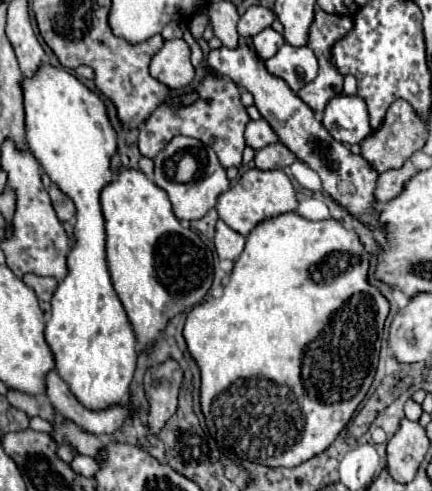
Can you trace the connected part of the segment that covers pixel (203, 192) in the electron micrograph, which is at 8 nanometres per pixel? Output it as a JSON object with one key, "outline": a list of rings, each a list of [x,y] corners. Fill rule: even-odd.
{"outline":[[[175,135],[175,137],[159,151],[159,155],[157,155],[153,161],[155,161],[155,177],[153,177],[153,181],[169,193],[171,207],[173,207],[173,213],[175,213],[177,219],[187,219],[187,221],[201,219],[211,207],[215,207],[217,195],[221,195],[225,189],[229,189],[229,179],[227,179],[227,175],[225,175],[225,169],[221,169],[219,161],[217,161],[217,155],[213,153],[213,149],[201,145],[201,141],[197,141],[197,139],[193,139],[193,137]],[[185,153],[191,153],[191,155],[199,161],[199,171],[197,171],[197,175],[195,175],[189,183],[179,183],[179,181],[171,179],[171,177],[163,171],[163,163],[169,161],[169,159],[177,161],[177,159],[179,159],[181,155],[185,155]]]}

